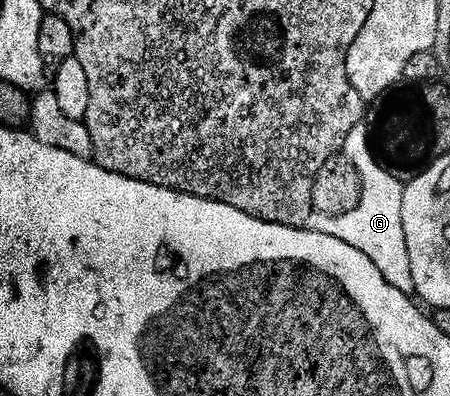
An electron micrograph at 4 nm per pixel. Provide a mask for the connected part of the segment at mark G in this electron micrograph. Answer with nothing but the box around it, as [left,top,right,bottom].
[314,123,415,295]

